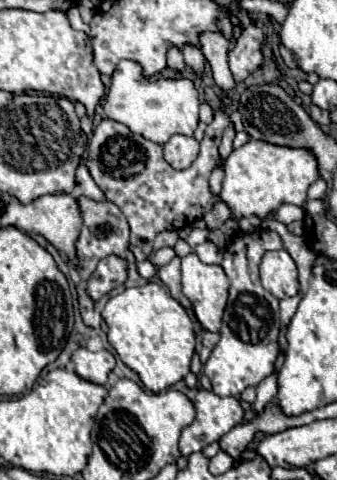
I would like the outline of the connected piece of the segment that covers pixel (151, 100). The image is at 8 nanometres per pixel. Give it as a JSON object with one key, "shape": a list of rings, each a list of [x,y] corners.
{"shape":[[[120,61],[112,73],[112,83],[104,103],[110,119],[126,125],[132,133],[152,143],[164,145],[172,135],[192,135],[198,125],[198,93],[190,79],[146,79],[136,61]]]}

